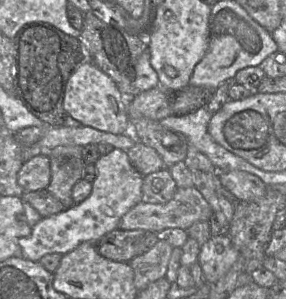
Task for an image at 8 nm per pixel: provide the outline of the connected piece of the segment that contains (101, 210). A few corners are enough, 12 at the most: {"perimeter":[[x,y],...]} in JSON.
{"perimeter":[[126,151],[95,163],[87,199],[18,240],[38,262],[96,243],[141,202]]}

